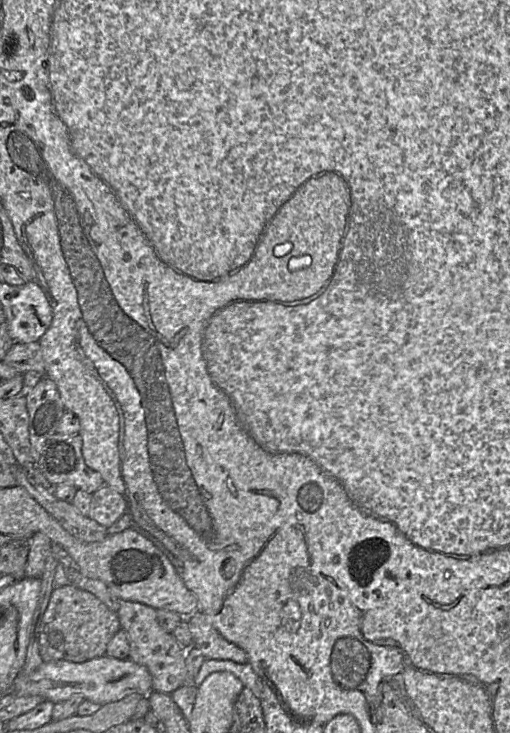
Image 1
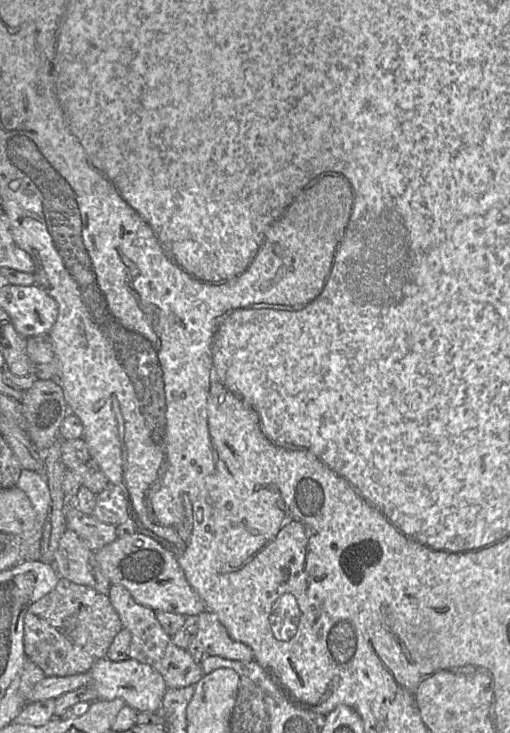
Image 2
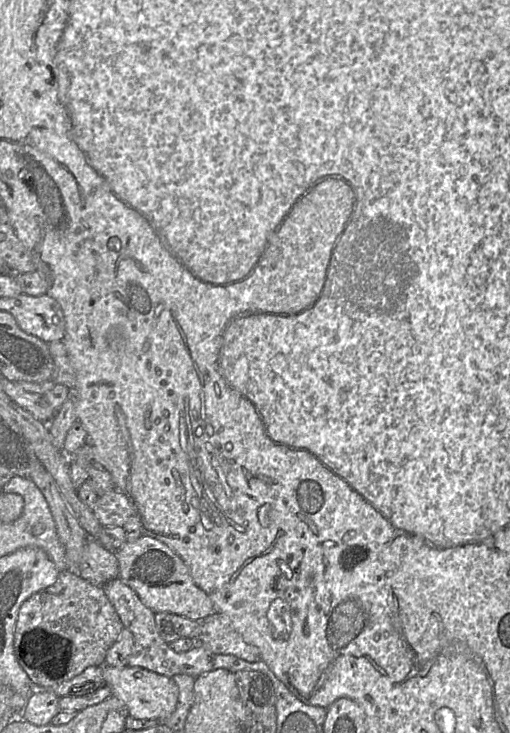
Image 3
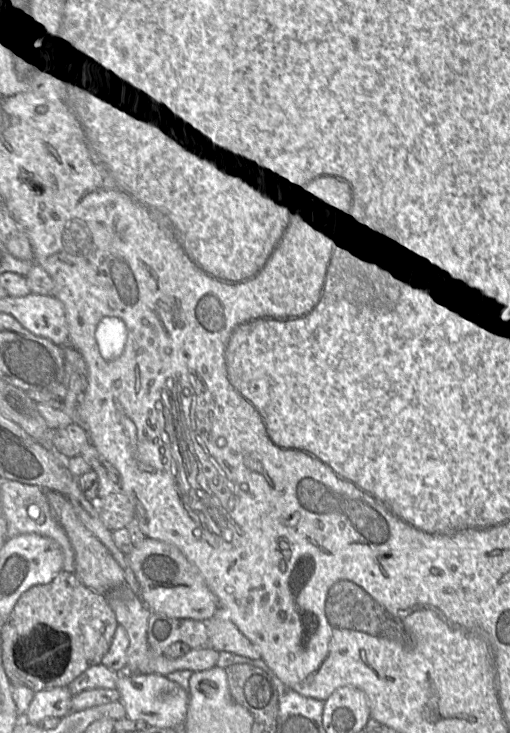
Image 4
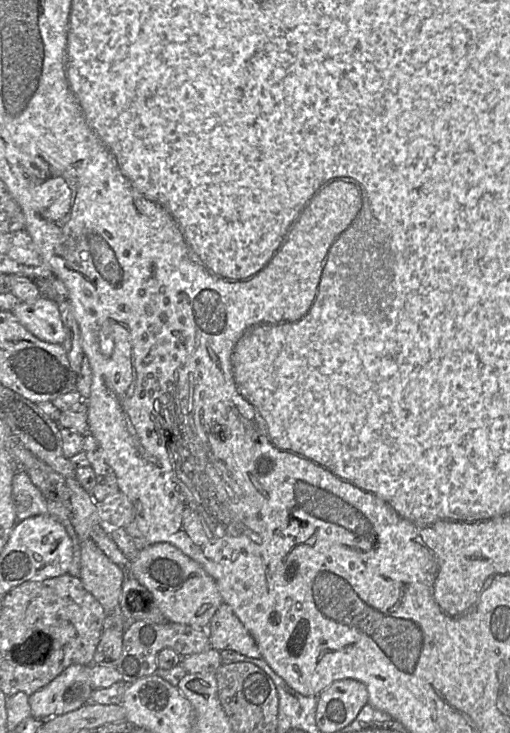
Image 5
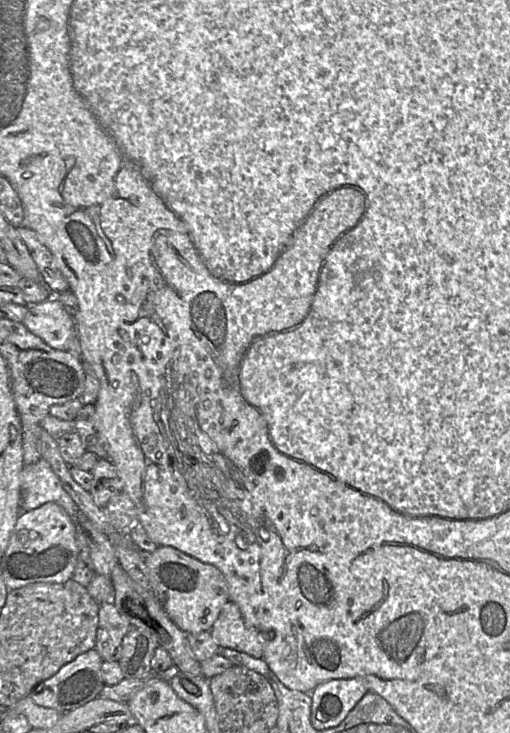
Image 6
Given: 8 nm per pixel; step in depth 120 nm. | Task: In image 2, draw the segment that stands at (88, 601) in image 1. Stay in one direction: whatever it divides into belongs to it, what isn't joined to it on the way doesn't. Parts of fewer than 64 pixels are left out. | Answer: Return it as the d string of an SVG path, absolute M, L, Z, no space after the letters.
M60 577L55 588L26 611L24 652L46 676L86 673L97 660L106 658L111 643L122 628L108 596Z

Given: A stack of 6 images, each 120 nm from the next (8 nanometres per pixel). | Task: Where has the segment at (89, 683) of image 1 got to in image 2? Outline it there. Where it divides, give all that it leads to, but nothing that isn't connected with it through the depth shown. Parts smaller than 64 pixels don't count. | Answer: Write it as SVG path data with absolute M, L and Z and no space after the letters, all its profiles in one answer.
M101 658L93 664L88 673L91 678L90 685L97 693L98 699L121 698L126 705L138 712L160 712L162 700L168 687L161 674L151 666L130 658L121 662Z

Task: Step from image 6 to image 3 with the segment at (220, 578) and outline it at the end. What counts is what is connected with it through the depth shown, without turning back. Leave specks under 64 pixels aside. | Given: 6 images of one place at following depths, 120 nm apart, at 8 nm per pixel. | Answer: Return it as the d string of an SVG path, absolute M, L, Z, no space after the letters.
M142 535L116 550L115 557L119 566L118 578L154 613L171 613L201 622L214 612L212 600L194 582L188 566L163 542Z

